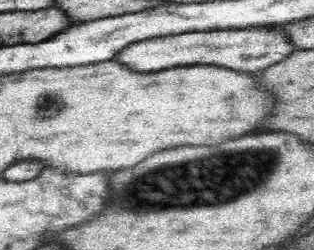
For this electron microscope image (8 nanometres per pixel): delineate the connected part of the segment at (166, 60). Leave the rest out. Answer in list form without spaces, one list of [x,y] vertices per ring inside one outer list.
[[[270,27],[247,28],[226,31],[210,31],[186,33],[186,35],[170,35],[158,39],[146,39],[140,43],[132,43],[120,52],[116,59],[126,68],[138,74],[158,72],[179,66],[206,65],[219,66],[233,71],[261,73],[280,60],[286,59],[290,52],[298,48],[290,42],[290,36],[280,29]]]

